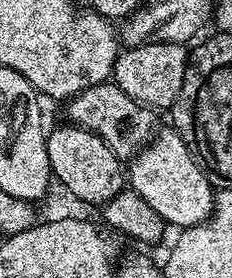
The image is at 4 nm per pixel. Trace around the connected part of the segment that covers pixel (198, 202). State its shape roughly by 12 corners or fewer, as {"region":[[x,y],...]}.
{"region":[[158,130],[127,183],[170,228],[213,211],[183,137]]}

